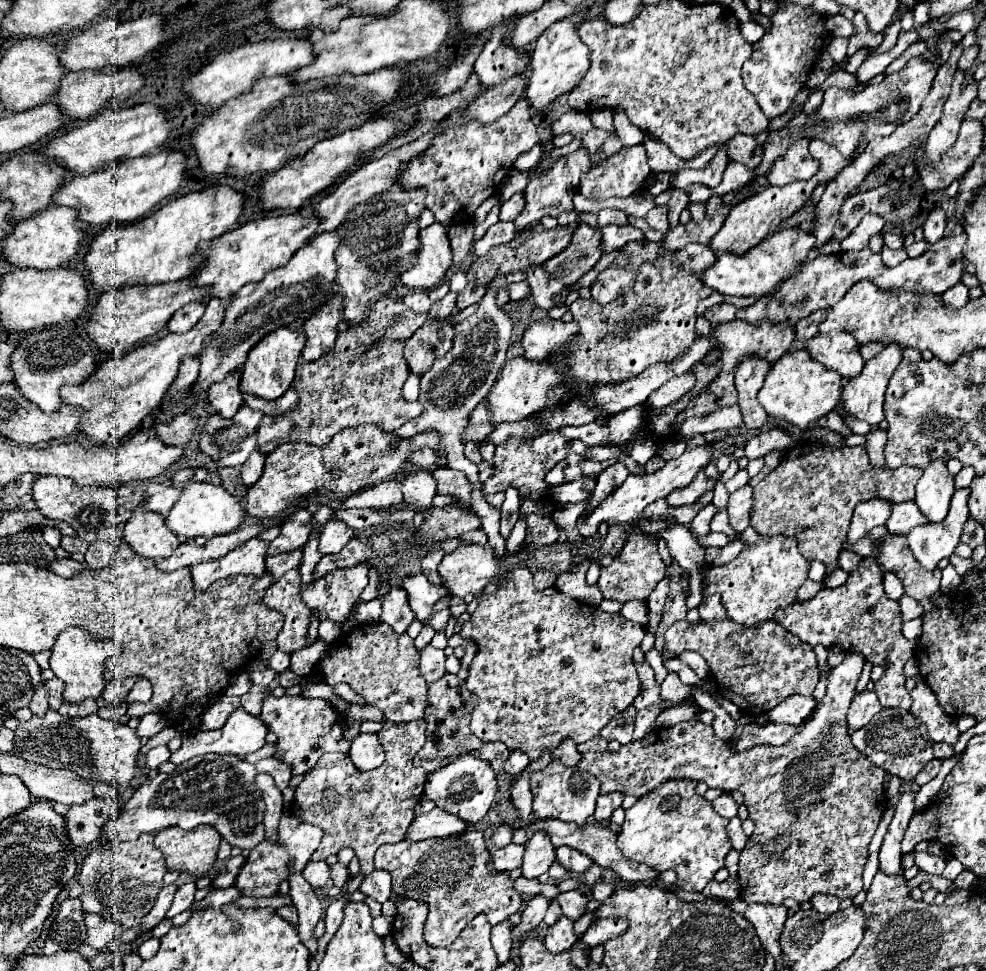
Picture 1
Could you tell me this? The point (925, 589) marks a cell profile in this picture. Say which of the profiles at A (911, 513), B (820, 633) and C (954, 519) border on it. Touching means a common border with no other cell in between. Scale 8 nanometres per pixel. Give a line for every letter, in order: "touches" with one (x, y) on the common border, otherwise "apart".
A: touches (896, 534)
B: touches (878, 566)
C: touches (915, 558)

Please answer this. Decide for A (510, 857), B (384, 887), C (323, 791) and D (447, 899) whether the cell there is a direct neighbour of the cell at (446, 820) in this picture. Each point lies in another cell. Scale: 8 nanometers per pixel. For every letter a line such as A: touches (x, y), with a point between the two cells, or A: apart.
A: apart
B: apart
C: touches (408, 827)
D: touches (436, 837)

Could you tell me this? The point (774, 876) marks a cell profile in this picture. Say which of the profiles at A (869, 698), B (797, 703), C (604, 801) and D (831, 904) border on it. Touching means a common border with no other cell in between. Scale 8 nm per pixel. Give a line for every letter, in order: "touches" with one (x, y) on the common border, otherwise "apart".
A: touches (847, 712)
B: touches (811, 713)
C: touches (613, 791)
D: touches (826, 894)

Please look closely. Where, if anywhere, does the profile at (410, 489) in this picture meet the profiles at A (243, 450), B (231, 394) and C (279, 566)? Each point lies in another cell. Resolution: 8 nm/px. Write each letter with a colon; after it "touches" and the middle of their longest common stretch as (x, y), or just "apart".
A: apart
B: apart
C: apart

